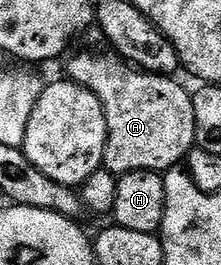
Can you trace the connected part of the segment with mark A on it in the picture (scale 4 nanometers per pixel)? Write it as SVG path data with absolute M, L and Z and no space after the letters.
M90 60L88 62L84 62L80 66L80 73L77 76L74 76L75 81L82 85L83 88L88 89L91 93L93 93L99 102L102 104L102 109L104 110L104 118L106 119L106 149L104 150L104 158L102 159L102 163L104 165L105 171L113 172L115 177L120 177L125 174L125 172L157 172L159 174L165 173L165 168L170 168L173 164L178 164L182 159L185 158L186 155L190 152L190 147L194 144L194 135L200 132L198 127L198 119L196 118L196 114L194 113L194 101L192 99L191 93L186 92L178 92L175 96L162 96L162 93L166 86L157 75L151 74L141 74L137 69L134 69L130 66L125 66L126 68L122 69L118 64L110 64L104 60L100 60L97 64Z

